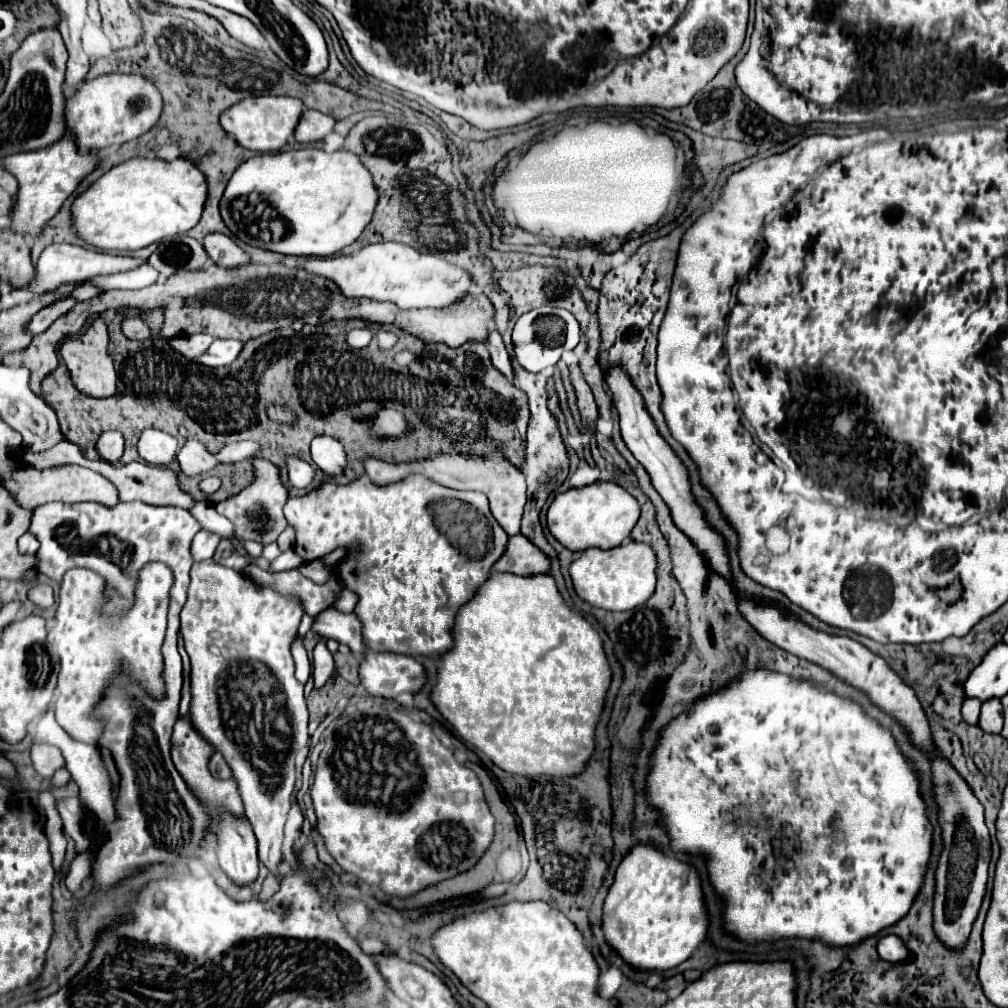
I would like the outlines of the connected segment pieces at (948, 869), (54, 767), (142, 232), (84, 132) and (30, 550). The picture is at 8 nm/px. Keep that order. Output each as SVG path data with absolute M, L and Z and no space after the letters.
M933 754L933 776L935 776L935 796L939 802L939 822L943 826L943 852L937 864L937 890L933 908L933 928L939 940L949 948L961 948L971 932L971 924L977 918L981 900L987 886L987 868L991 860L991 840L989 830L983 820L983 806L971 794L971 788L939 758Z
M33 744L31 760L33 760L33 768L37 770L37 774L45 780L51 778L59 768L65 768L61 750L57 746L49 746L49 744Z
M133 158L97 178L71 204L77 238L99 252L139 250L165 236L191 230L203 212L207 182L185 158L173 162Z
M107 74L85 80L65 102L65 126L81 152L99 154L109 146L121 146L145 134L161 114L161 98L155 86L139 76Z
M25 532L25 534L19 538L19 552L21 552L21 554L35 554L37 550L39 550L37 538L35 538L31 532Z

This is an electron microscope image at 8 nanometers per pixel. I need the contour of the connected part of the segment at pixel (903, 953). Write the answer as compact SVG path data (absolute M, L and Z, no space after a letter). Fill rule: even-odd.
M895 934L883 936L883 938L877 942L877 952L879 952L879 956L881 956L883 960L893 962L893 964L905 962L907 956L909 956L907 946L905 946L905 944L901 942L901 938L895 936Z

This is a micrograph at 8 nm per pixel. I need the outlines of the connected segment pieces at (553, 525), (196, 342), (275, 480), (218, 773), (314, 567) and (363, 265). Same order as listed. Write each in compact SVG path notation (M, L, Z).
M595 482L583 488L571 488L553 498L547 510L547 526L559 544L573 552L587 548L615 548L631 534L639 518L639 502L619 484Z
M195 334L195 336L185 336L185 338L173 338L171 346L187 358L199 358L201 354L207 352L211 342L213 338L209 334Z
M253 458L253 480L239 494L219 502L219 514L233 522L235 536L239 540L255 540L259 544L277 542L279 534L287 528L287 518L283 508L289 500L289 490L281 480L281 470L267 458Z
M215 752L209 760L209 772L215 776L215 778L231 778L231 770L229 766L223 762L223 756L219 752Z
M315 560L315 562L303 564L303 566L301 566L301 574L303 574L303 576L309 576L309 578L315 580L317 584L325 584L325 582L329 582L331 568L327 568L323 562Z
M383 242L365 246L359 254L339 254L331 258L315 258L305 264L311 274L333 278L347 296L365 296L395 302L399 308L439 308L457 302L471 290L471 278L457 266L435 256L423 256L411 246Z

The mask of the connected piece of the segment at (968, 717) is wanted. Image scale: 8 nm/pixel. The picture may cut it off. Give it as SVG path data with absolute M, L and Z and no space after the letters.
M967 698L965 702L963 702L963 710L961 710L961 714L963 714L963 720L967 722L967 724L971 724L971 726L975 726L977 724L977 720L979 720L979 710L981 710L981 702L979 700L971 700L971 698Z

